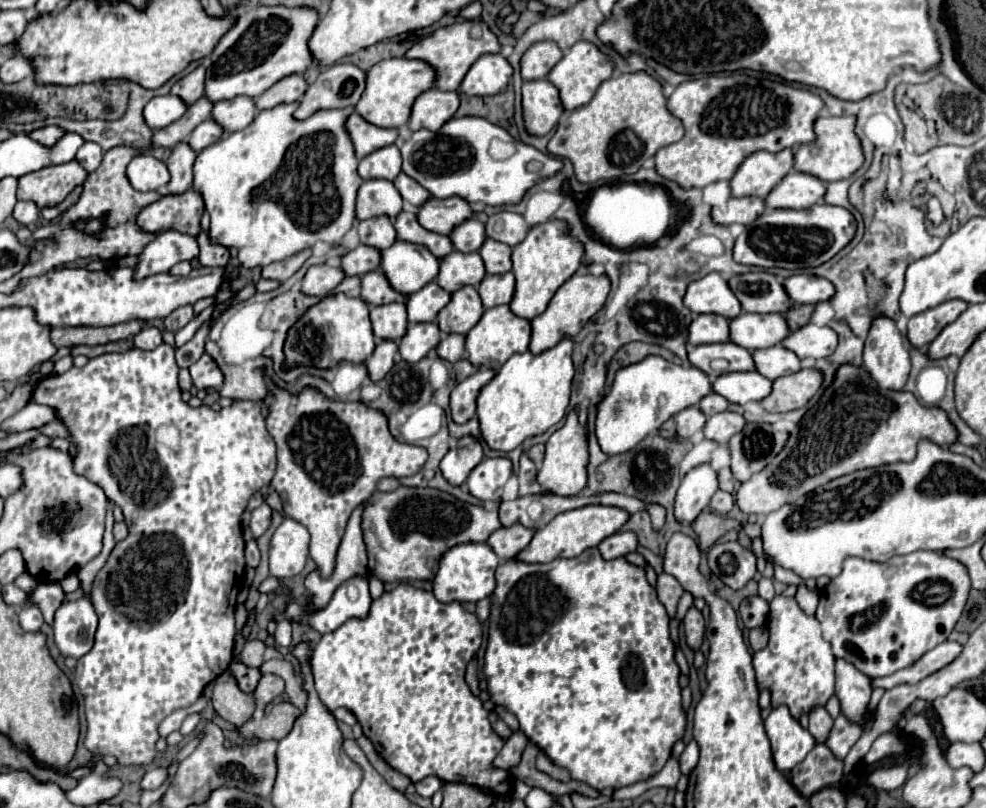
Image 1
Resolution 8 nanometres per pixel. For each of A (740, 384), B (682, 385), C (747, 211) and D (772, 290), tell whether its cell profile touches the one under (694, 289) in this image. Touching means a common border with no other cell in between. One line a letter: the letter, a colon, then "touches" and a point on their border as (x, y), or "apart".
A: apart
B: apart
C: apart
D: touches (734, 294)

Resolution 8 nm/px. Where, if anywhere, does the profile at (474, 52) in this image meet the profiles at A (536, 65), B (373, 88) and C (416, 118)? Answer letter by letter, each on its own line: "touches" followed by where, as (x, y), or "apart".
A: apart
B: touches (426, 63)
C: touches (444, 90)

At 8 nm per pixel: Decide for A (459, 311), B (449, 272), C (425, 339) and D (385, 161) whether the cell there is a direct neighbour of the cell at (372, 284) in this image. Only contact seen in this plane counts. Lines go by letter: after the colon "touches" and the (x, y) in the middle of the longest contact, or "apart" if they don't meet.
A: apart
B: apart
C: apart
D: apart

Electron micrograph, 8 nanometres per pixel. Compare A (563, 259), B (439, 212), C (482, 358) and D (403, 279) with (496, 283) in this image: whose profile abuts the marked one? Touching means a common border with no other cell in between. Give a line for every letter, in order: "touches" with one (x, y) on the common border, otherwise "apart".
A: touches (514, 286)
B: apart
C: touches (497, 305)
D: apart

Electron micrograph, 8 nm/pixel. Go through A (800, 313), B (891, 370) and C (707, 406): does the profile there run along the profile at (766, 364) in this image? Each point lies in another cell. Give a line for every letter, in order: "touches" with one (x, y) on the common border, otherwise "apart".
A: apart
B: apart
C: apart

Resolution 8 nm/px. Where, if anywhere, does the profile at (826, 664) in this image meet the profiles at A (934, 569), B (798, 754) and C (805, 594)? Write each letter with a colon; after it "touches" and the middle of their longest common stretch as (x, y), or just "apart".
A: touches (823, 637)
B: touches (788, 709)
C: touches (801, 609)

